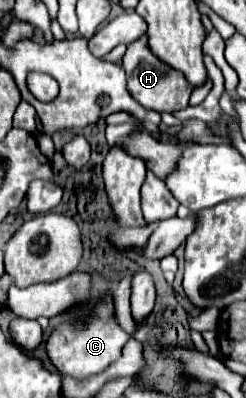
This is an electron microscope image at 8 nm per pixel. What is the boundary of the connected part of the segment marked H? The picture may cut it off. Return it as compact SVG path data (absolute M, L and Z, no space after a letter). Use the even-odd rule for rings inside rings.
M143 34L139 40L127 46L127 52L123 56L123 68L127 72L127 90L141 106L149 110L157 110L157 112L177 112L187 108L193 88L189 86L185 74L167 66L149 50L147 34Z

